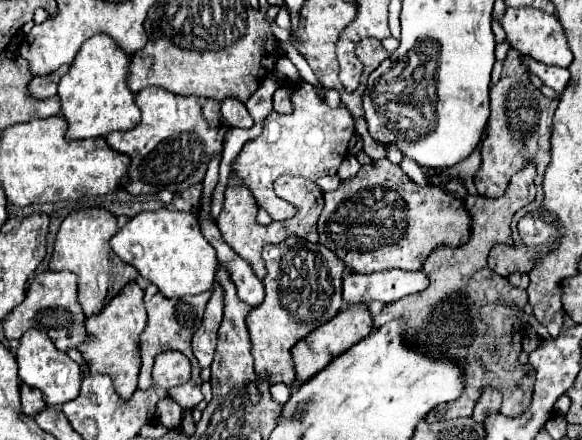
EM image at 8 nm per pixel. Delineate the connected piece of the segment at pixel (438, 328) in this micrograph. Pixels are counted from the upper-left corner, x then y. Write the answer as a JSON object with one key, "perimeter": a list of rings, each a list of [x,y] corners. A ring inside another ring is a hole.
{"perimeter":[[[534,164],[520,170],[512,178],[504,196],[500,198],[488,198],[480,194],[468,196],[464,204],[474,218],[472,236],[468,244],[460,248],[436,248],[422,268],[430,278],[430,286],[418,294],[406,296],[398,302],[384,306],[382,314],[374,318],[374,326],[382,326],[392,318],[402,316],[406,322],[406,342],[412,348],[426,354],[430,352],[432,356],[458,358],[466,366],[466,390],[458,400],[448,404],[446,412],[450,418],[472,416],[472,410],[478,398],[482,396],[482,390],[488,386],[502,392],[502,414],[520,416],[526,408],[530,408],[534,392],[534,374],[530,374],[518,362],[524,340],[524,328],[520,324],[520,318],[524,316],[524,304],[528,304],[528,296],[526,290],[512,286],[506,278],[500,278],[496,272],[492,272],[486,264],[486,258],[494,244],[514,245],[510,220],[516,210],[532,202],[532,198],[536,196],[534,174]],[[484,350],[490,350],[486,354],[486,360]]]}

